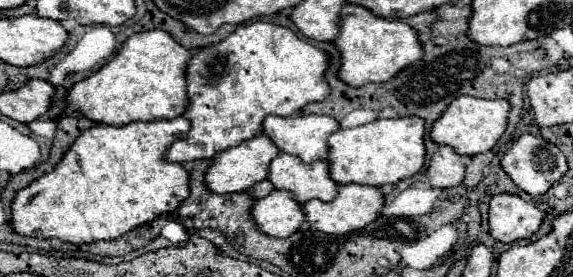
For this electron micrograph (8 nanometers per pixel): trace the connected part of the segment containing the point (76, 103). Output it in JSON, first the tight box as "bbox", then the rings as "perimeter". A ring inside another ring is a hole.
{"bbox":[66,31,190,125],"perimeter":[[[142,31],[128,37],[116,57],[88,79],[76,83],[66,97],[68,109],[80,109],[96,123],[126,125],[132,121],[150,119],[174,119],[188,107],[186,95],[186,67],[190,63],[190,51],[176,39],[162,31]]]}

